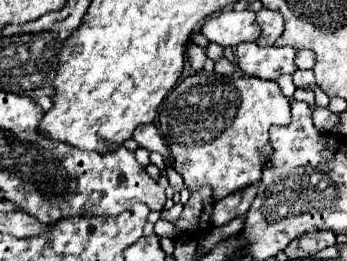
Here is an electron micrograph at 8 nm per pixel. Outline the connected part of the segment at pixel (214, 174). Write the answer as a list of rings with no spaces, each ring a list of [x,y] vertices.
[[[196,73],[182,79],[172,93],[168,93],[158,111],[158,129],[174,157],[172,167],[182,175],[190,191],[194,191],[198,185],[210,185],[214,191],[214,201],[260,181],[262,167],[270,161],[268,129],[272,125],[288,125],[288,121],[290,101],[282,95],[276,81],[218,73]]]

